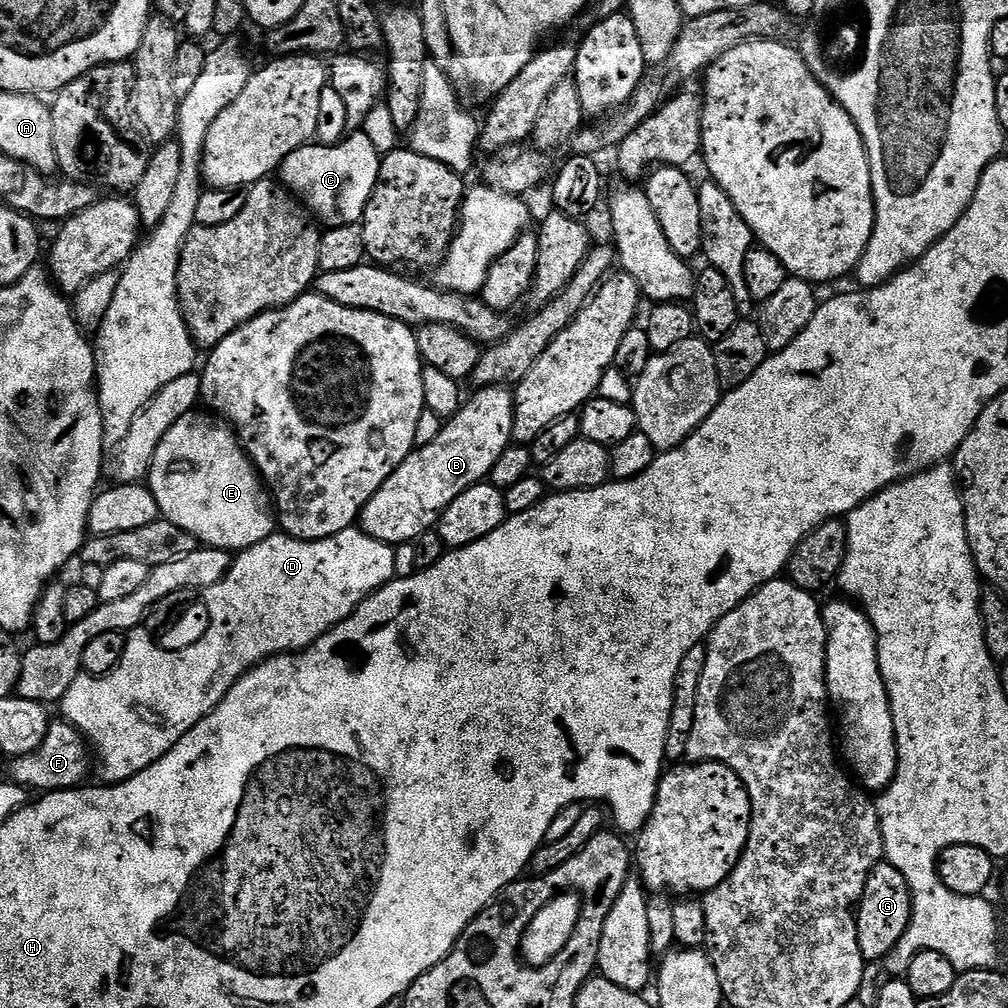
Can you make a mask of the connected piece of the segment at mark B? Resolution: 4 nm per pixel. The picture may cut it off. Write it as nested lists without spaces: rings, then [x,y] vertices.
[[[504,386],[482,388],[473,393],[472,397],[467,397],[460,411],[443,425],[438,436],[425,448],[416,448],[410,453],[402,462],[402,466],[398,466],[398,470],[394,470],[394,474],[390,474],[390,478],[382,482],[374,498],[366,502],[366,506],[360,512],[358,526],[363,532],[370,534],[370,538],[378,538],[393,546],[415,542],[422,533],[431,532],[437,527],[440,515],[454,498],[491,477],[498,458],[502,458],[504,451],[513,443],[514,396]]]

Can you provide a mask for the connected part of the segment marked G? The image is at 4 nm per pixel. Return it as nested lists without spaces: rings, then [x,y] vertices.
[[[881,862],[874,865],[855,914],[858,946],[865,961],[883,961],[884,957],[896,947],[896,943],[904,937],[904,931],[912,921],[912,895],[906,878],[902,878],[902,874],[898,874],[898,870],[894,870],[892,864]]]

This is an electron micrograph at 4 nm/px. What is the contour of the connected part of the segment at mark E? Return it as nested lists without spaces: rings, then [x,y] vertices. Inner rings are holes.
[[[200,411],[187,412],[185,416],[178,418],[178,422],[174,422],[174,426],[170,426],[170,430],[166,430],[166,438],[162,438],[158,450],[154,450],[146,483],[158,502],[163,519],[174,522],[174,526],[182,526],[186,534],[194,534],[201,545],[239,554],[245,548],[273,535],[278,528],[278,517],[270,507],[270,500],[256,465],[244,453],[235,431],[223,419],[207,411]]]

